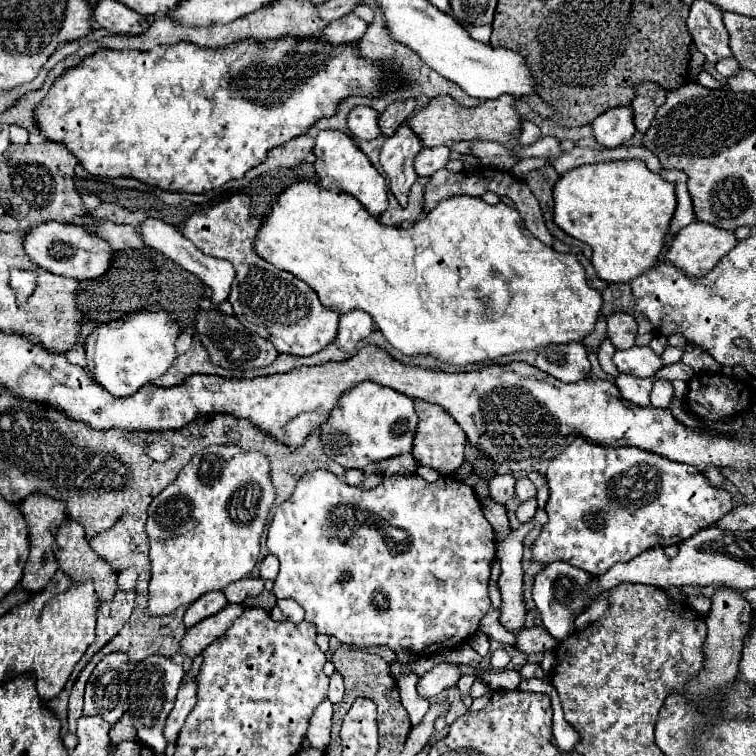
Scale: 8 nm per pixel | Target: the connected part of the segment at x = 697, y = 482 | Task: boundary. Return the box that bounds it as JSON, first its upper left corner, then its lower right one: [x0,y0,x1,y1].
[533,438,733,574]

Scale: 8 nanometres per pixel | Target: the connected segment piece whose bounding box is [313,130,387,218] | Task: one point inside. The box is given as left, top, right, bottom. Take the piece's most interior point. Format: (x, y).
(338, 161)

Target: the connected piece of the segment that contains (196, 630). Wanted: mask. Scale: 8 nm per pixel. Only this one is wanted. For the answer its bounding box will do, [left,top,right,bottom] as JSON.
[181,604,241,658]

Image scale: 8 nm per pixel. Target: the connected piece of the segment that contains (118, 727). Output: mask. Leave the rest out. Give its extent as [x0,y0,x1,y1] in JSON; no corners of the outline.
[111,712,137,744]

